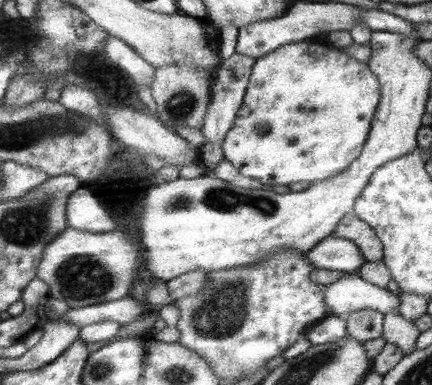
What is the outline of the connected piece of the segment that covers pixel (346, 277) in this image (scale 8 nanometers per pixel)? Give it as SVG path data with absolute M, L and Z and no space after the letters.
M347 272L324 288L329 314L334 316L346 318L360 309L376 309L387 314L400 305L399 296L362 279L358 273Z

